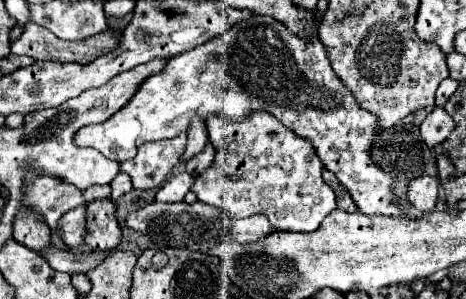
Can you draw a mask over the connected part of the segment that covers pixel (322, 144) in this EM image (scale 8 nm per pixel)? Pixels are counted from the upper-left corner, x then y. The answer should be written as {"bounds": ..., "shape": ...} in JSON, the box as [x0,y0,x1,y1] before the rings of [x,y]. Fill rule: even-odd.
{"bounds":[75,16,403,216],"shape":[[[255,16],[247,22],[235,24],[229,32],[219,36],[217,40],[211,40],[203,46],[197,46],[189,52],[177,54],[167,60],[167,66],[163,72],[147,78],[137,94],[131,98],[131,102],[121,108],[113,118],[101,122],[101,124],[89,124],[81,128],[75,134],[75,144],[81,148],[95,148],[103,156],[115,162],[125,162],[135,156],[135,150],[145,142],[157,142],[175,138],[181,132],[187,132],[189,122],[199,114],[201,120],[207,118],[207,114],[217,112],[233,122],[245,120],[251,110],[267,110],[271,112],[283,126],[287,126],[297,136],[309,138],[325,164],[327,170],[331,170],[337,180],[347,188],[351,198],[355,200],[357,208],[363,214],[383,214],[383,216],[401,216],[403,210],[395,202],[395,180],[391,174],[387,174],[381,166],[377,166],[371,158],[371,148],[379,142],[379,120],[371,112],[363,110],[355,96],[349,94],[349,88],[339,80],[339,76],[333,72],[331,62],[327,58],[325,46],[321,40],[313,40],[313,44],[305,42],[305,36],[293,36],[287,32],[285,24],[277,22],[271,16]]]}

